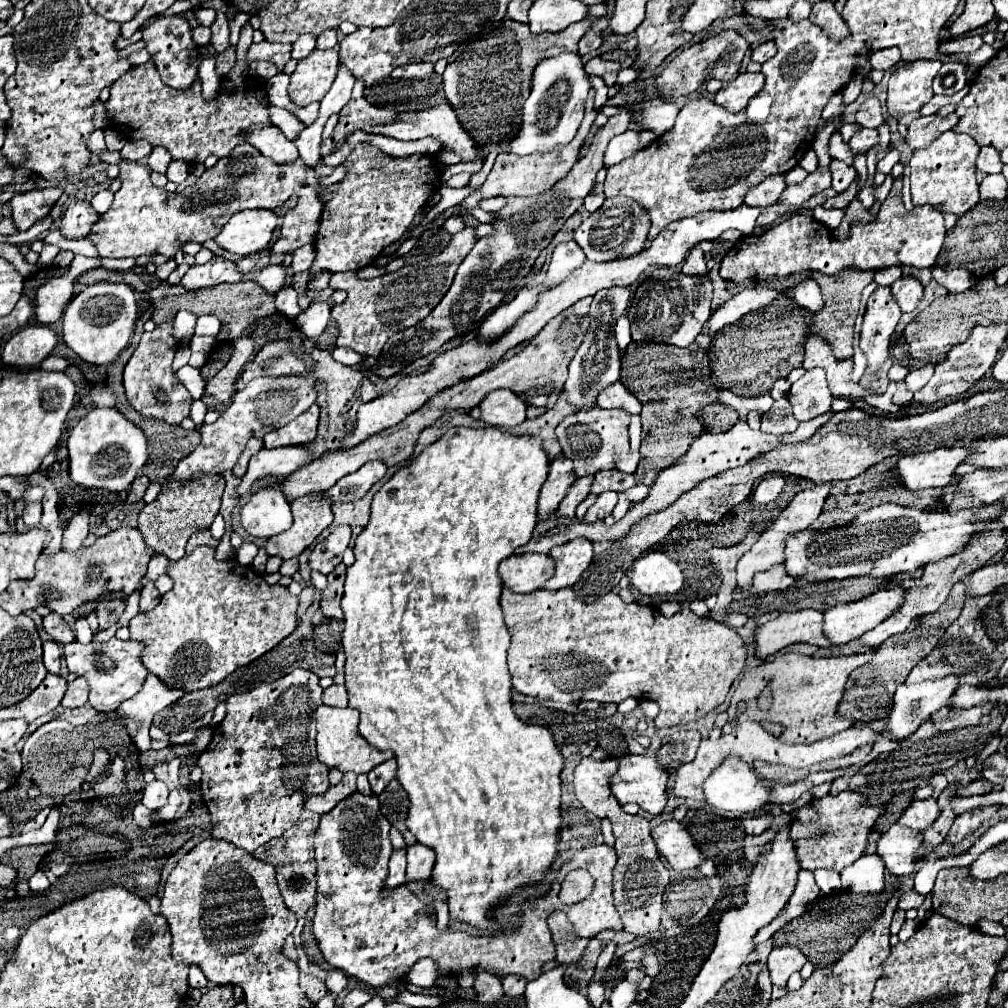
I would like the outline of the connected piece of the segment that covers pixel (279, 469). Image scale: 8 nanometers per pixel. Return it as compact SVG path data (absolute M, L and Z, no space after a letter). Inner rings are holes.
M285 447L285 449L261 449L249 461L249 469L239 485L239 495L245 495L253 481L263 475L289 475L298 470L301 465L311 461L311 453L305 447Z

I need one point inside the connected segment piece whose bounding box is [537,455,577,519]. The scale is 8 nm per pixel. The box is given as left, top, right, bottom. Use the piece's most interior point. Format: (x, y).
(561, 477)

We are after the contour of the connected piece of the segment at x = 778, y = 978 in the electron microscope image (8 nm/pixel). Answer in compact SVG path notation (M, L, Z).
M791 945L775 947L769 955L769 973L771 973L773 985L785 987L791 973L801 971L805 963L807 963L807 957L797 947L791 947Z

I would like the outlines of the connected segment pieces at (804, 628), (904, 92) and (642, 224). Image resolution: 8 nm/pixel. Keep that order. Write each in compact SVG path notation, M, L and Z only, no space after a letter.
M803 609L797 613L779 613L777 619L761 625L755 631L755 657L767 659L769 655L793 643L831 647L829 639L821 635L821 617L823 613L815 609Z
M919 59L897 67L889 79L887 111L893 117L919 111L931 97L931 83L941 69L941 61Z
M613 197L605 199L601 209L591 213L581 223L581 227L573 233L573 239L583 249L589 261L605 261L617 259L621 255L637 255L637 251L643 251L649 227L651 227L649 213L637 201L629 197Z

